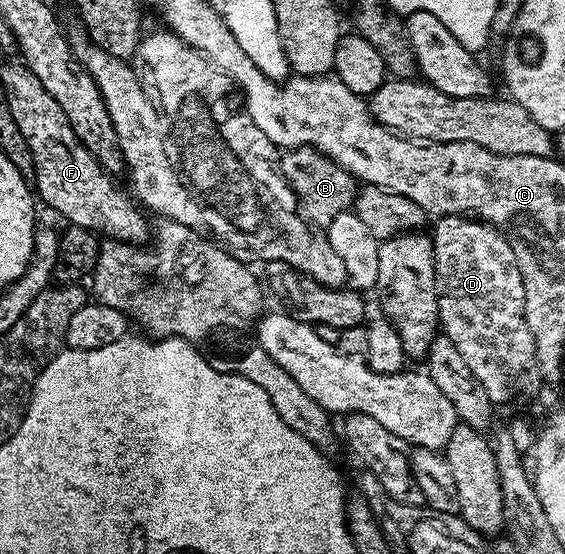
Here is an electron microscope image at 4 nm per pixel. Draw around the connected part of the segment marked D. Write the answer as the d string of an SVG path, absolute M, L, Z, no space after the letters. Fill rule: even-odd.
M444 215L435 223L438 224L435 225L434 231L432 230L432 238L434 240L434 268L438 282L438 321L441 334L447 335L452 341L452 345L456 345L456 349L460 353L460 357L464 357L468 369L472 369L472 377L476 377L476 381L480 381L480 385L484 385L484 393L488 393L491 404L498 406L506 403L526 403L529 399L536 398L538 390L543 390L544 384L536 361L536 341L532 337L524 317L524 301L526 300L524 297L524 281L520 273L520 265L516 261L516 253L512 253L512 245L495 227L473 217Z

